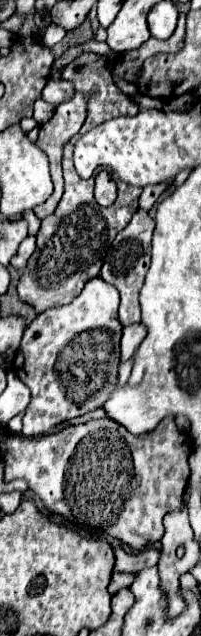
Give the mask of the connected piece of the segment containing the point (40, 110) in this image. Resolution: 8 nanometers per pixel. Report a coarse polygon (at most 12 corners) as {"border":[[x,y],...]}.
{"border":[[43,98],[33,106],[33,118],[45,124],[53,118],[56,106]]}

